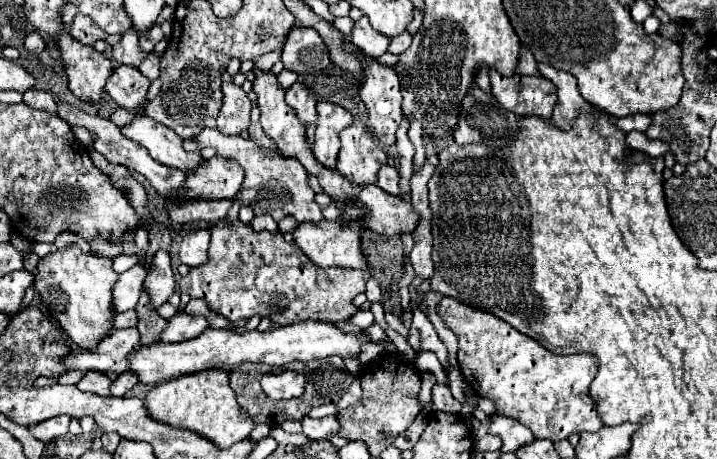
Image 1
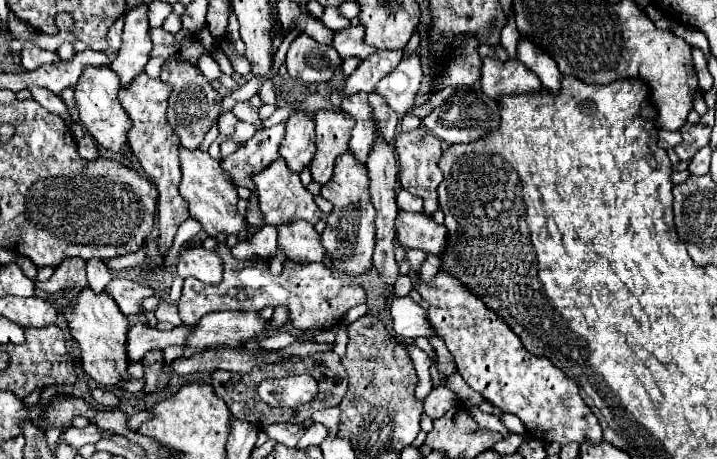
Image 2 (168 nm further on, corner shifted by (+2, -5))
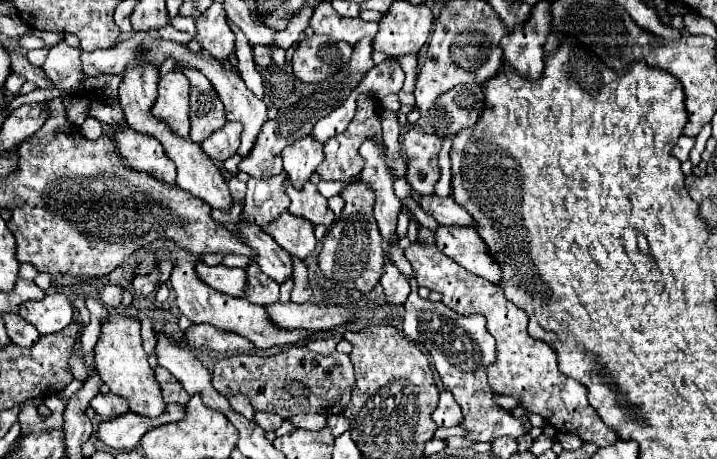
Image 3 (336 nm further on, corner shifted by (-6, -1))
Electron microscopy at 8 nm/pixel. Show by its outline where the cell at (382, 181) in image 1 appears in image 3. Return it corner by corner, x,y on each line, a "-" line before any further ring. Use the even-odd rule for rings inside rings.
436,194
434,196
422,196
422,198
418,198
418,204
420,204
420,208
424,212
434,216
438,220
438,224
446,224
446,226
452,226
452,224
474,226
472,216
462,206
458,206
452,200
452,196
448,196
448,198
438,198

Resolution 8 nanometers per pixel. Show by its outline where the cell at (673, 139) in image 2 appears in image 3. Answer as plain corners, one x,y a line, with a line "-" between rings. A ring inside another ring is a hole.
680,136
678,138
678,142
676,142
676,146
674,146
674,150
672,150
672,154
680,160
680,162
684,162
686,158
688,158
688,154
690,154
690,150
694,148
694,138
688,138
688,136

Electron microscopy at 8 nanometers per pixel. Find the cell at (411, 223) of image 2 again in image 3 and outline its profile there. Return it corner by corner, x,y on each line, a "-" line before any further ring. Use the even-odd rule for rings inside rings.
438,226
436,248
468,272
482,276
492,284
500,282
500,268
488,256
488,250
484,250
486,244
476,230
466,226

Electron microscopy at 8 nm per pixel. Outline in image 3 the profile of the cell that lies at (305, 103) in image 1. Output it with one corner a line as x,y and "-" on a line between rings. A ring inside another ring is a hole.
312,134
296,140
292,146
284,148
284,172
288,174
290,182
296,188
302,188
302,184
314,174
316,166
324,160
324,152
320,142
312,138

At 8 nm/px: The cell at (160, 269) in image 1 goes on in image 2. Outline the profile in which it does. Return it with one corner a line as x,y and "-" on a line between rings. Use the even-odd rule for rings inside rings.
112,280
108,286
106,286
106,292
116,300
120,312
124,316
130,316
130,314
142,314
142,308
140,308
140,302
146,298
146,296
152,296
154,290
148,288
148,286
142,286
142,284
136,284
136,282
130,282
130,280

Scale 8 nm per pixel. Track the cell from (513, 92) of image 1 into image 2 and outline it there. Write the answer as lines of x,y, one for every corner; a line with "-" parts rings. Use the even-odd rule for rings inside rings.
486,56
482,66
482,90
490,98
500,98
504,94
528,94
542,90
540,80
532,70
516,60
496,60

